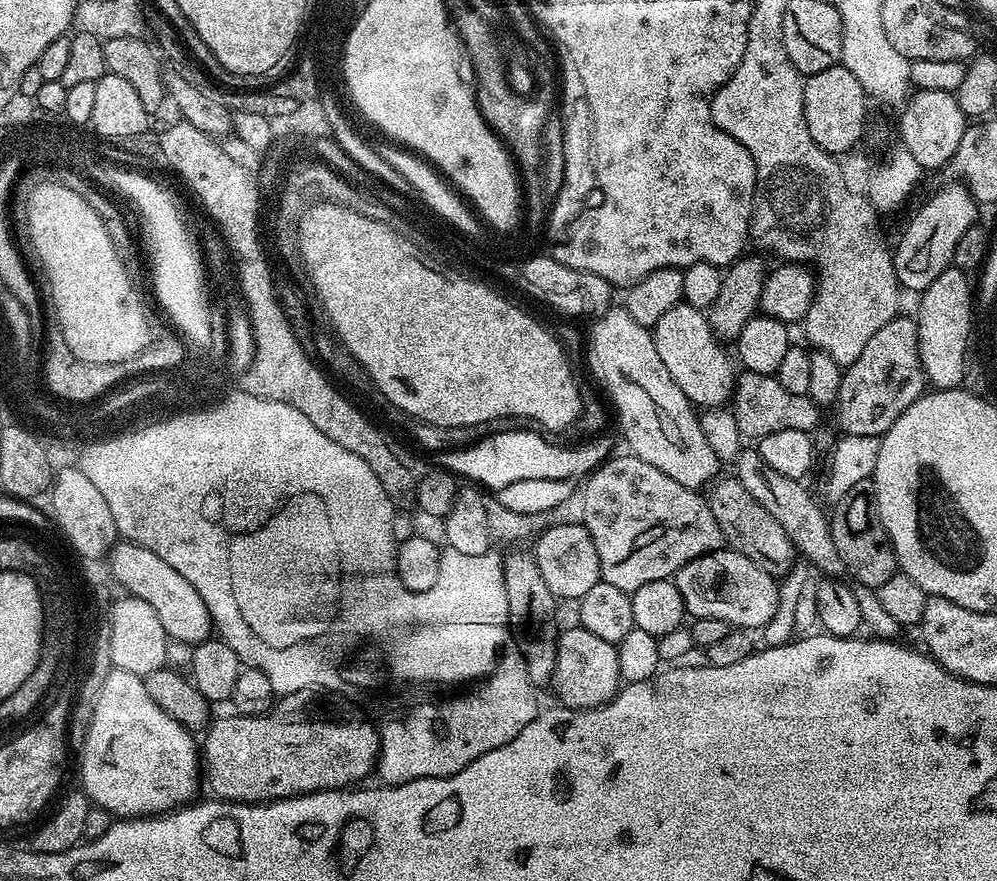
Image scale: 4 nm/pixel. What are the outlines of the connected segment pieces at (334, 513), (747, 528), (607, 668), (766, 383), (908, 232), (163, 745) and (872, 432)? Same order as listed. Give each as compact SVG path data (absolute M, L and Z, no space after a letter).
M238 390L235 399L225 402L223 407L208 412L207 415L184 416L183 419L172 420L168 424L160 424L160 427L150 428L145 432L140 431L140 436L124 436L124 440L112 440L112 444L100 444L100 448L92 448L92 452L88 452L88 454L89 456L83 458L84 474L86 474L86 478L90 478L90 482L94 482L94 486L98 486L98 491L103 496L107 496L108 502L114 504L111 512L114 514L114 526L117 533L125 541L142 546L146 550L154 550L154 554L158 554L158 558L165 560L166 566L174 566L174 570L178 570L178 574L182 574L182 578L186 578L186 582L190 582L190 586L194 586L198 590L202 602L206 602L206 610L210 610L215 635L224 640L226 646L230 646L230 650L234 650L234 654L238 654L243 667L262 670L262 674L266 674L266 678L270 678L270 686L277 697L289 696L295 692L311 688L313 690L334 692L337 696L345 697L360 706L373 704L376 707L374 720L380 733L380 758L376 761L374 772L377 777L380 775L384 779L381 781L385 785L405 784L418 778L438 778L439 776L458 774L458 770L470 766L470 762L474 762L474 758L478 758L490 750L498 750L498 746L506 746L506 742L510 742L510 738L522 734L522 729L530 726L530 722L541 711L542 705L536 701L537 685L533 684L526 662L520 653L520 648L516 645L515 638L512 637L512 629L508 627L508 603L506 602L506 586L504 585L504 561L501 553L498 554L496 550L489 550L486 554L458 554L458 550L448 548L446 552L446 578L441 579L439 585L431 588L427 594L406 590L406 586L402 586L402 578L396 569L398 543L391 529L394 505L386 494L386 490L382 490L382 482L378 482L374 470L370 470L370 466L366 462L362 462L362 458L358 458L358 454L350 454L350 450L338 446L338 442L330 442L330 438L326 438L326 434L322 434L322 430L318 430L318 426L314 426L314 422L310 422L310 418L306 418L306 414L294 410L294 406L286 406L286 402L274 402Z
M732 474L723 476L711 485L712 493L707 493L706 499L725 541L772 576L787 576L797 563L798 553L786 530L778 526L777 519L766 510L766 506L762 506L762 502L758 502L758 498L754 498L754 494L750 494L750 490L746 490L746 486L742 486L739 478Z
M573 626L565 627L560 633L558 644L558 662L554 677L554 689L561 705L573 710L601 708L616 697L622 687L618 670L618 654L616 645L606 642L606 638L598 638L598 634L590 634L590 630Z
M741 371L736 377L730 411L745 437L759 438L766 434L774 434L774 430L802 430L809 434L815 433L821 409L807 395L790 394L790 390L786 390L786 386L782 386L775 376Z
M952 182L941 192L936 192L916 213L912 221L904 228L900 236L900 245L895 245L894 259L896 262L896 277L901 289L908 288L913 294L919 294L938 278L952 264L954 258L954 246L958 246L962 234L970 230L970 226L977 223L978 205L972 199L963 183Z
M110 668L106 680L102 682L100 688L95 689L94 696L96 696L96 701L92 704L92 721L88 724L88 733L84 736L84 753L80 756L80 780L84 783L82 791L89 801L95 807L97 804L98 807L113 812L113 817L116 818L135 818L145 814L170 812L193 803L197 799L196 791L199 790L200 784L202 788L202 756L198 751L197 737L188 729L183 728L177 720L170 718L170 714L166 714L166 710L162 710L162 706L158 706L158 702L154 702L154 698L150 698L150 694L146 694L146 686L141 677L121 668Z
M897 314L893 320L886 322L870 342L866 342L866 350L858 354L854 363L844 368L844 377L840 387L840 399L835 405L836 420L840 423L840 432L849 436L883 436L890 426L919 396L926 391L926 381L922 370L922 358L918 352L918 326L911 315Z

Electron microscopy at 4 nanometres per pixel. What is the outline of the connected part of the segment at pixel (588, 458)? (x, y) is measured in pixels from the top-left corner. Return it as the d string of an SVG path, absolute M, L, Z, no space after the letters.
M517 430L515 432L494 433L474 444L465 448L454 448L451 451L439 453L439 467L445 472L451 472L457 477L463 478L465 481L471 482L476 486L483 486L488 490L497 490L504 486L509 486L512 482L521 481L526 478L538 479L562 479L568 478L584 478L596 471L605 460L613 455L612 440L608 434L597 435L585 439L584 444L580 444L577 448L563 448L560 444L551 444L547 435L536 432L524 432L525 430Z

